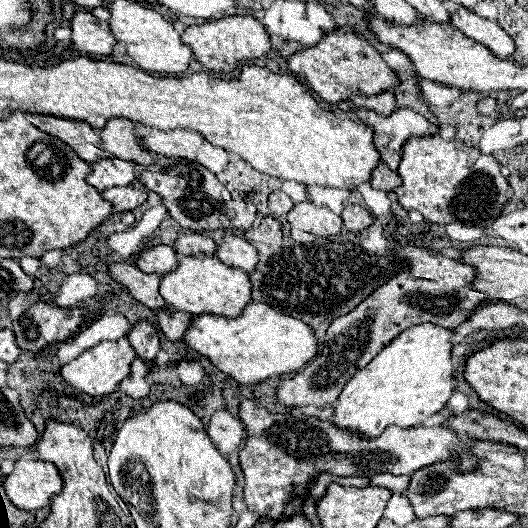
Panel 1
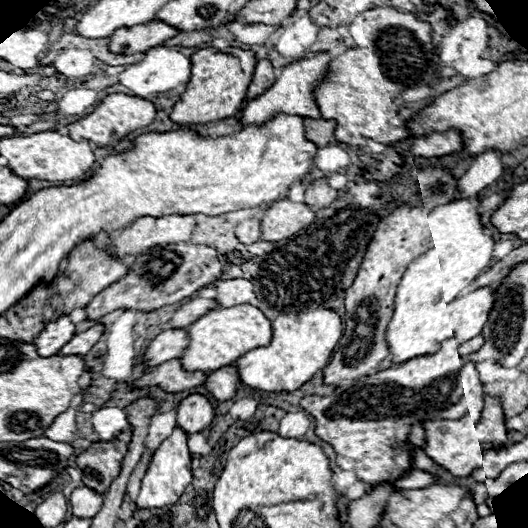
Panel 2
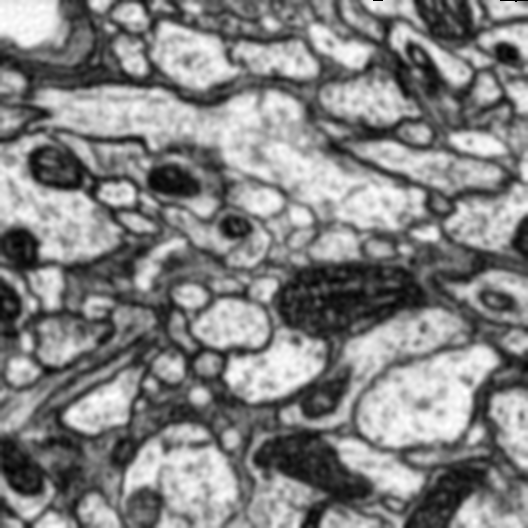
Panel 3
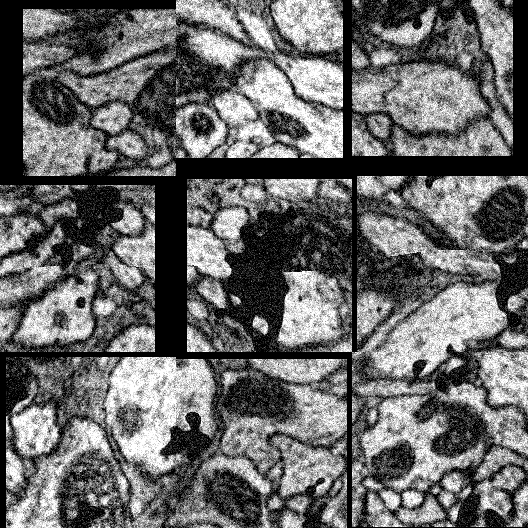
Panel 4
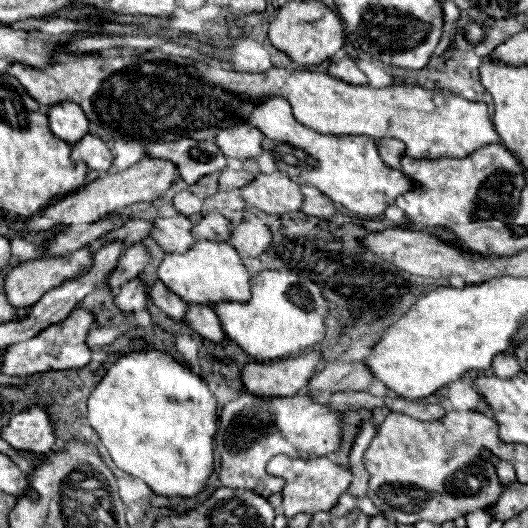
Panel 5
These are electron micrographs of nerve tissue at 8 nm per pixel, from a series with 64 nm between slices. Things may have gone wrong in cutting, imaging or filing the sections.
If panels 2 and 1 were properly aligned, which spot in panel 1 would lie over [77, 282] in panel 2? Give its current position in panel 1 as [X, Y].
[122, 139]

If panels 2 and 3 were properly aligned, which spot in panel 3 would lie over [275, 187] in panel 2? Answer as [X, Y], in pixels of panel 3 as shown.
[355, 216]

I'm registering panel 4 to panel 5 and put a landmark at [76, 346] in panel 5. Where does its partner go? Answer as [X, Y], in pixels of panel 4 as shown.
[79, 313]

